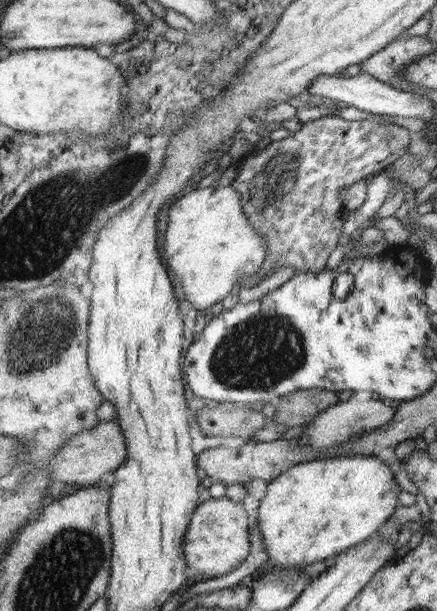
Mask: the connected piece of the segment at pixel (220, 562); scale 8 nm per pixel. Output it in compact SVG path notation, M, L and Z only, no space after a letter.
M226 495L220 498L209 498L199 503L183 536L183 555L190 572L197 572L206 579L226 575L239 567L239 564L247 557L249 550L247 512L242 503L231 501Z

